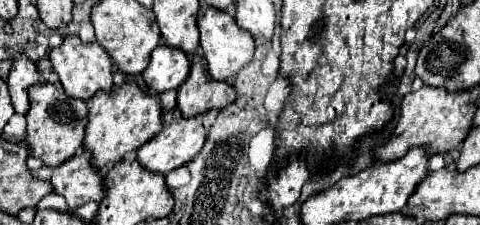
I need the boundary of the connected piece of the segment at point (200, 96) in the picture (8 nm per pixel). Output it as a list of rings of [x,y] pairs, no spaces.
[[[201,53],[193,55],[187,81],[177,89],[177,107],[185,117],[195,117],[217,107],[223,109],[233,103],[235,87],[225,81],[215,81],[207,75],[205,59]]]

